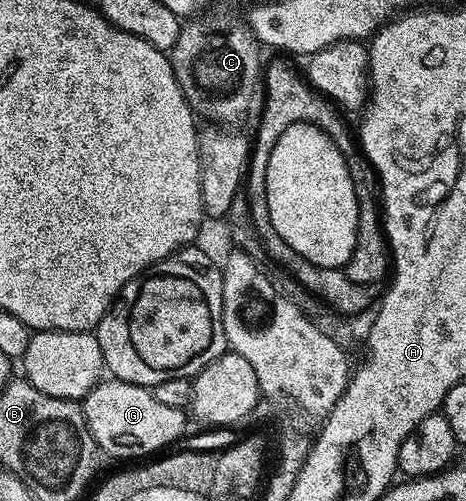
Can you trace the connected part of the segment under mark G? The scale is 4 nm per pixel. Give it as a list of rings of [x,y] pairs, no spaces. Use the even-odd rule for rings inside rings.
[[[103,379],[81,402],[90,434],[103,454],[146,459],[165,450],[186,429],[187,414],[176,407],[152,399],[149,388],[113,379]],[[158,449],[158,450],[157,450]],[[150,453],[150,454],[149,454]]]

